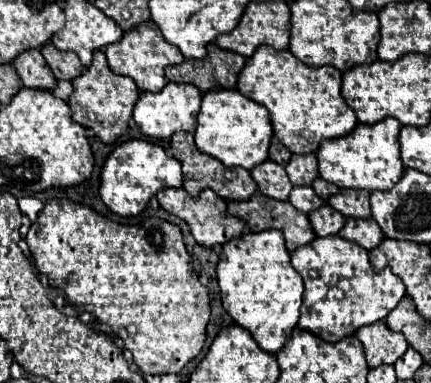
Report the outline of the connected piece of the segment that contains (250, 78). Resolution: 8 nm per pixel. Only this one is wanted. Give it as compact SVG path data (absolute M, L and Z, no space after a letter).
M261 45L239 73L237 91L269 111L275 137L291 153L315 153L321 141L343 137L357 125L355 111L341 97L341 71L333 67L333 73L329 73L327 65L309 67L289 51Z

